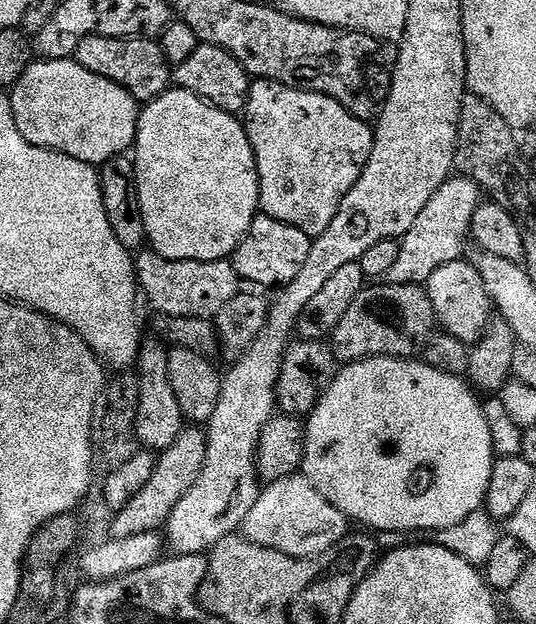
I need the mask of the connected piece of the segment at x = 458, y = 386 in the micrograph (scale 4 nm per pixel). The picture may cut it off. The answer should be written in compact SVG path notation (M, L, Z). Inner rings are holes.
M372 355L370 359L360 359L358 363L344 364L338 370L331 386L325 390L323 397L317 402L317 408L308 415L305 423L303 474L317 486L319 493L323 493L323 497L327 497L327 501L331 501L331 505L335 505L351 521L357 522L358 519L365 526L362 528L372 529L374 532L430 531L430 533L436 533L451 525L459 525L463 517L471 517L471 513L484 508L487 489L491 485L494 462L491 429L488 427L487 417L484 416L482 400L475 394L474 388L462 376L448 375L416 358L396 359L390 355Z

